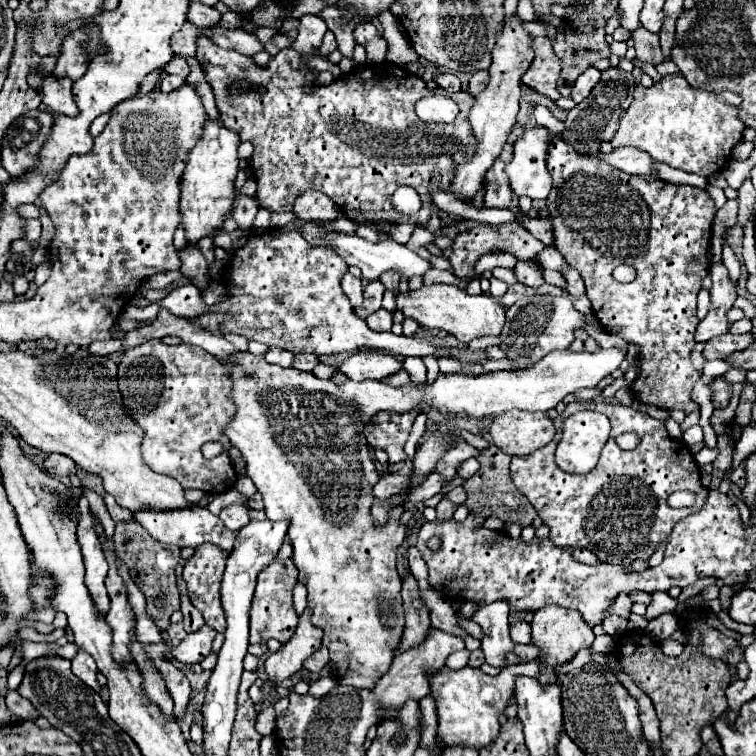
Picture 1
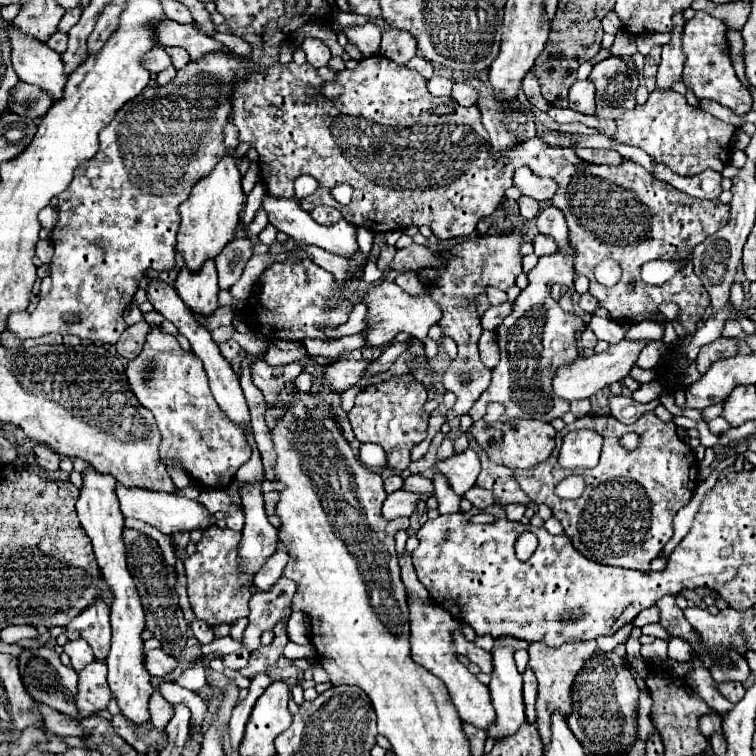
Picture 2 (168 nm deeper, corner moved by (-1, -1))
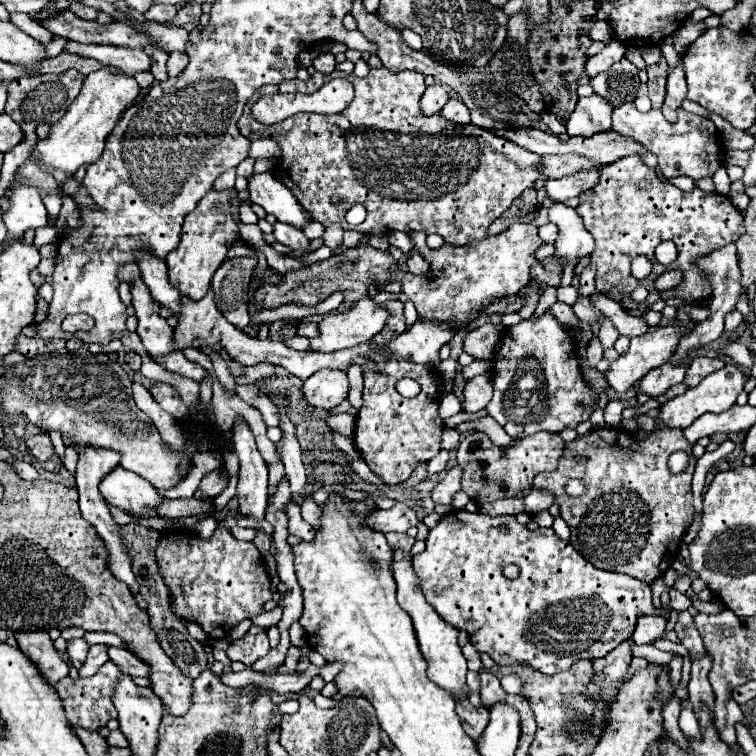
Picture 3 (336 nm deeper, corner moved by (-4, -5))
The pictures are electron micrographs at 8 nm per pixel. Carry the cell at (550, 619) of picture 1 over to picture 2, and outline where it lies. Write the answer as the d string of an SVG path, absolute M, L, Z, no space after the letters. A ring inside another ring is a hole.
M573 641L561 647L545 647L545 643L529 645L529 667L537 675L539 695L537 695L537 729L541 733L541 741L549 743L549 719L553 711L561 711L561 715L571 713L571 685L583 663L595 653L595 641Z

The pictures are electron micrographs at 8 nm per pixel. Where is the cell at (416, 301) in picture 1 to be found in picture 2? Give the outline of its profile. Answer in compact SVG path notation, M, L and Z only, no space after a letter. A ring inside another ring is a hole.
M383 281L381 285L377 285L373 291L369 291L365 295L363 303L369 307L369 317L367 317L367 327L369 327L367 341L369 341L369 345L383 345L383 343L391 341L395 337L395 333L405 331L411 337L423 342L428 359L437 355L439 344L427 336L427 331L431 325L439 323L443 311L437 305L437 301L433 301L433 297L429 293L409 295L399 285L395 285L391 281Z

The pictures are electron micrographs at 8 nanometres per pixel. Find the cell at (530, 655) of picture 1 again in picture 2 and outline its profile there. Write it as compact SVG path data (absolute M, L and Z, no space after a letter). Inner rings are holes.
M527 667L523 673L523 697L525 697L525 709L527 709L527 721L535 723L535 699L537 699L537 679L533 671Z

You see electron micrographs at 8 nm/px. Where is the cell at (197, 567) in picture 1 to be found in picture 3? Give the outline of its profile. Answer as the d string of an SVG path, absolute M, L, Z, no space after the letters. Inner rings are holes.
M218 527L210 539L200 539L194 533L162 535L156 561L168 585L174 615L182 621L198 623L212 639L222 639L242 619L260 615L264 603L272 599L270 577L260 551L254 543L234 539L224 527Z

